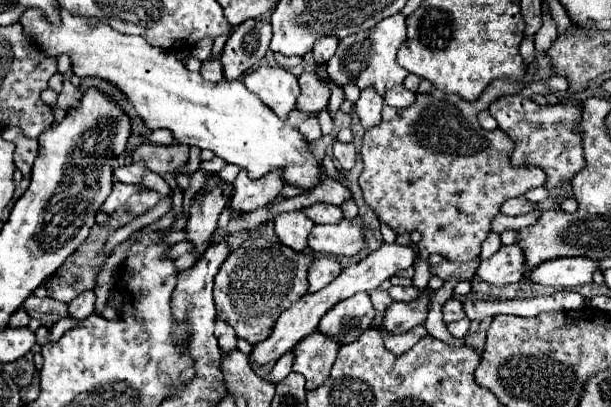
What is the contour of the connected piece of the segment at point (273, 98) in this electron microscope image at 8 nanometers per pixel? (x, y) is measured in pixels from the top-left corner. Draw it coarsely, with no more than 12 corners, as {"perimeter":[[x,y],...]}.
{"perimeter":[[263,65],[243,83],[285,121],[299,97],[297,77]]}

